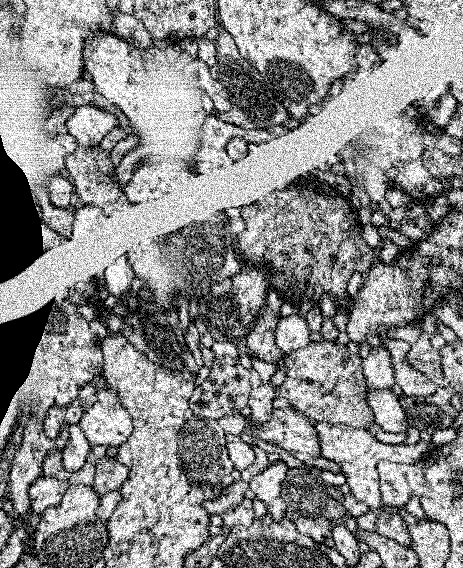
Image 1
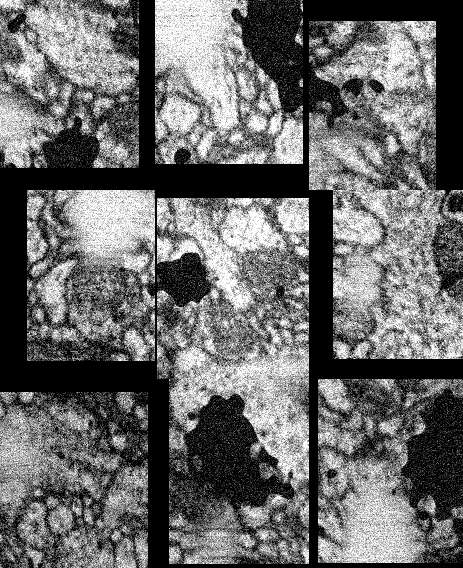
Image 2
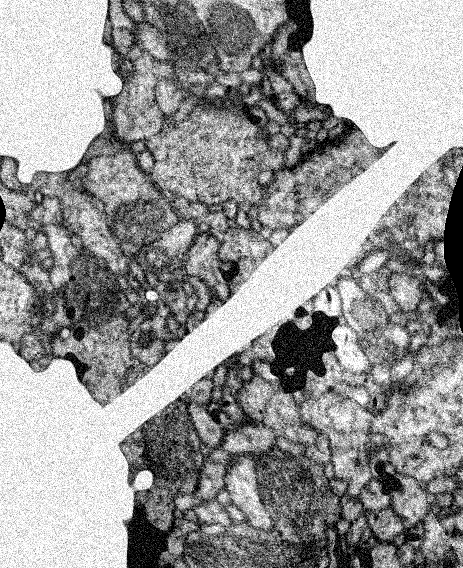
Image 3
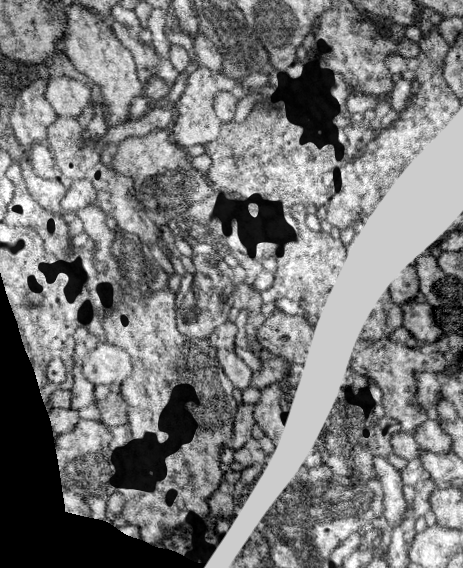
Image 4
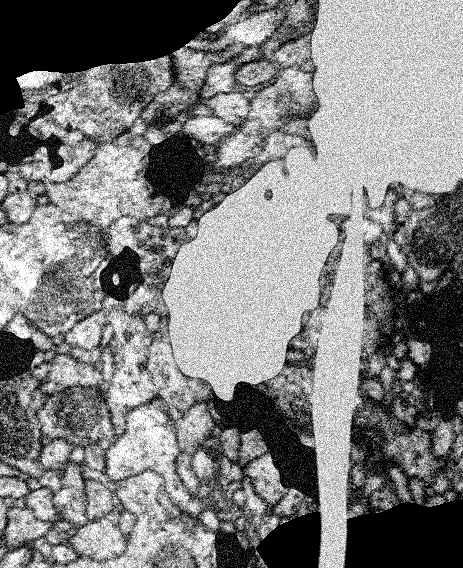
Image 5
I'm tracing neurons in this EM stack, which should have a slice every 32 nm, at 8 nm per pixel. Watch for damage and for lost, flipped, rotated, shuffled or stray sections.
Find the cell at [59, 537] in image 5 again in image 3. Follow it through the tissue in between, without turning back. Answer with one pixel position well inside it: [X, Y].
[406, 554]

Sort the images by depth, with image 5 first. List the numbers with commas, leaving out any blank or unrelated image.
5, 1, 2, 4, 3

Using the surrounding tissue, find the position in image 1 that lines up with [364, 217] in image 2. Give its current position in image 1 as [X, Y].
[118, 415]

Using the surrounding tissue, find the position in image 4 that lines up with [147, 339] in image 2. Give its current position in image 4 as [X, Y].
[393, 460]

